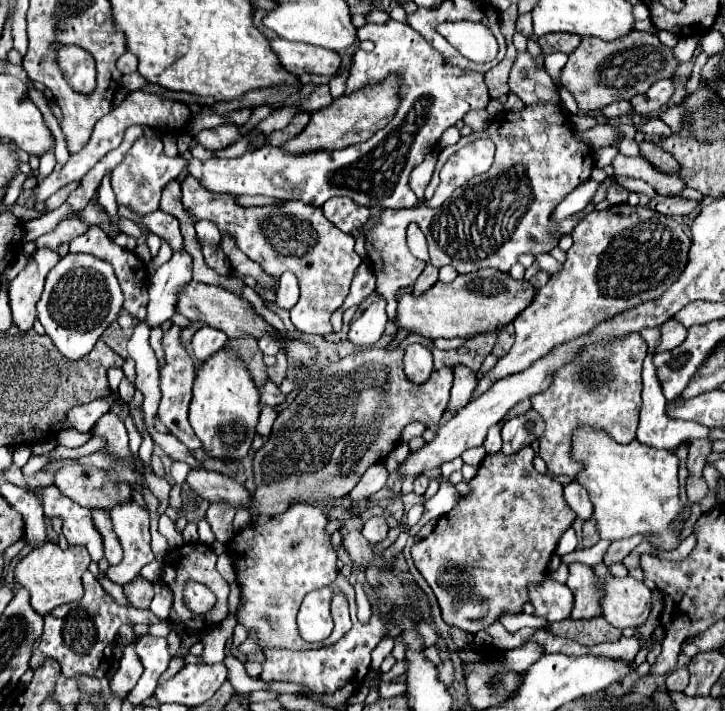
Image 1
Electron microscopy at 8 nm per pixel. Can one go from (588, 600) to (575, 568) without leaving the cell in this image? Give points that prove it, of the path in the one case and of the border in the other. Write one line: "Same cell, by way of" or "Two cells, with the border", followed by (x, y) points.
Same cell, by way of (585, 580)

